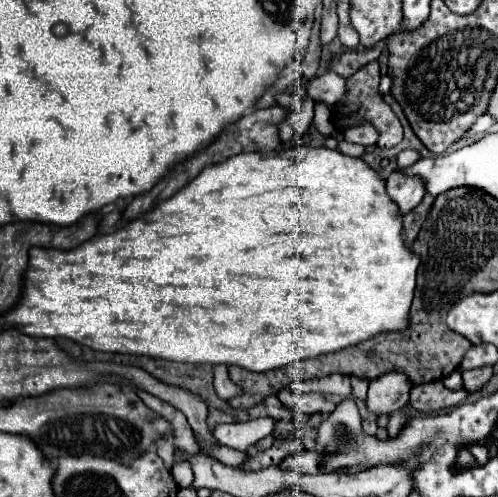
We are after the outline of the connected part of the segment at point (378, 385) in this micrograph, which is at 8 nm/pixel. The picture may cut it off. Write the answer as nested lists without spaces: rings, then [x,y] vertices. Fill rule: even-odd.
[[[390,373],[370,381],[368,401],[366,401],[368,411],[374,415],[382,415],[382,413],[390,415],[402,409],[408,403],[410,389],[412,385],[408,383],[406,375],[400,375],[400,373]]]

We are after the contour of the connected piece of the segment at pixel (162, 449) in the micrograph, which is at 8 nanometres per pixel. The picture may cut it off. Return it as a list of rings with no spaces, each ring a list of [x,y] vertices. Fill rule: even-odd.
[[[172,438],[159,439],[157,442],[157,453],[164,461],[166,466],[172,466],[174,463],[174,450]]]

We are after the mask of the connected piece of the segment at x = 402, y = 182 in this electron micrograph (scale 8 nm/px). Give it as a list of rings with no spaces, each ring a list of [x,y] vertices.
[[[394,171],[388,177],[386,187],[388,187],[388,195],[396,199],[402,215],[414,209],[424,197],[424,181],[420,181],[418,175],[406,175],[402,171]]]

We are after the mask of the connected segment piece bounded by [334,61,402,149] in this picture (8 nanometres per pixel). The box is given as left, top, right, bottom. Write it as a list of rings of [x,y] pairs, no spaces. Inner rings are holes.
[[[376,61],[368,63],[366,67],[362,67],[356,75],[352,75],[348,79],[348,91],[344,95],[342,101],[338,101],[338,111],[336,111],[336,119],[334,123],[340,129],[358,125],[360,121],[370,121],[378,131],[380,131],[380,139],[378,139],[378,147],[394,147],[402,141],[402,125],[400,119],[394,115],[394,111],[390,109],[390,105],[386,105],[382,101],[379,92],[380,85],[380,66]]]

